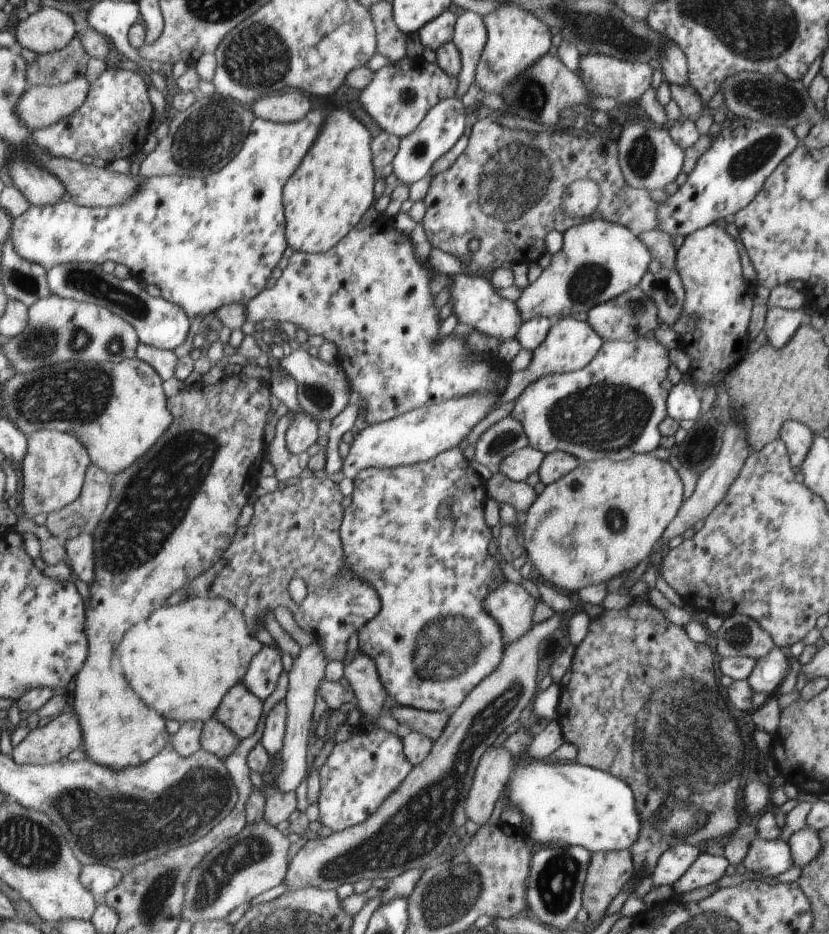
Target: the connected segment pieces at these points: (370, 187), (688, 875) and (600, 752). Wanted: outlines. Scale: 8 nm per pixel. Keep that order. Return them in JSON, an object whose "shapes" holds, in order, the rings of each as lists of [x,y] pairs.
{"shapes":[[[[334,110],[330,112],[330,116],[326,114],[322,132],[318,134],[310,150],[304,154],[300,166],[294,170],[294,174],[283,188],[286,238],[294,251],[312,254],[328,252],[356,228],[364,212],[374,204],[374,183],[377,174],[372,162],[371,140],[366,126],[352,118],[348,112]]],[[[701,852],[680,880],[672,886],[681,896],[684,892],[713,884],[727,874],[729,862],[724,855],[713,856]]],[[[633,601],[630,606],[618,610],[605,609],[596,618],[591,618],[586,637],[575,649],[569,668],[571,670],[570,681],[566,685],[561,685],[560,700],[557,706],[557,722],[561,728],[563,739],[577,748],[578,758],[575,762],[609,772],[616,778],[621,778],[632,789],[638,814],[642,820],[640,836],[629,848],[634,863],[634,873],[630,880],[636,874],[640,874],[640,880],[634,884],[634,890],[636,890],[645,878],[652,876],[661,853],[668,850],[669,847],[684,843],[705,847],[707,844],[716,841],[725,844],[727,841],[724,841],[724,838],[728,839],[728,836],[740,826],[738,792],[741,788],[740,776],[742,776],[742,760],[744,760],[742,755],[744,753],[744,742],[740,737],[736,719],[728,710],[730,702],[726,696],[720,694],[716,685],[714,654],[710,647],[705,643],[692,642],[684,627],[670,622],[656,606],[652,606],[648,601],[640,604]]]]}

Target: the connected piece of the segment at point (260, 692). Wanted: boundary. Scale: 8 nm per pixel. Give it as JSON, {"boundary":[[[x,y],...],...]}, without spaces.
{"boundary":[[[267,644],[261,645],[262,650],[253,657],[242,683],[264,701],[276,690],[278,678],[287,666],[278,648]]]}

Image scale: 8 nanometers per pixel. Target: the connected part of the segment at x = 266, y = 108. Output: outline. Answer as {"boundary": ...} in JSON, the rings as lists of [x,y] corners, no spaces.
{"boundary":[[[290,90],[276,96],[262,96],[250,107],[255,118],[291,123],[302,120],[311,111],[312,102],[300,90]]]}

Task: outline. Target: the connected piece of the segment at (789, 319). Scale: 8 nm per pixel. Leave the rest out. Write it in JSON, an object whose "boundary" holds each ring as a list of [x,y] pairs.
{"boundary":[[[772,306],[767,310],[765,330],[768,336],[768,343],[776,350],[786,346],[790,338],[796,334],[796,330],[802,326],[805,318],[804,309],[790,310],[778,306]]]}

